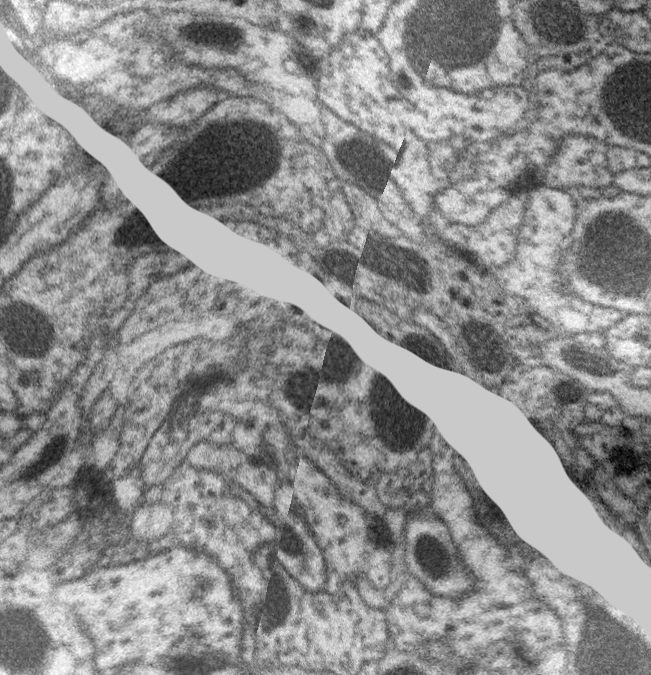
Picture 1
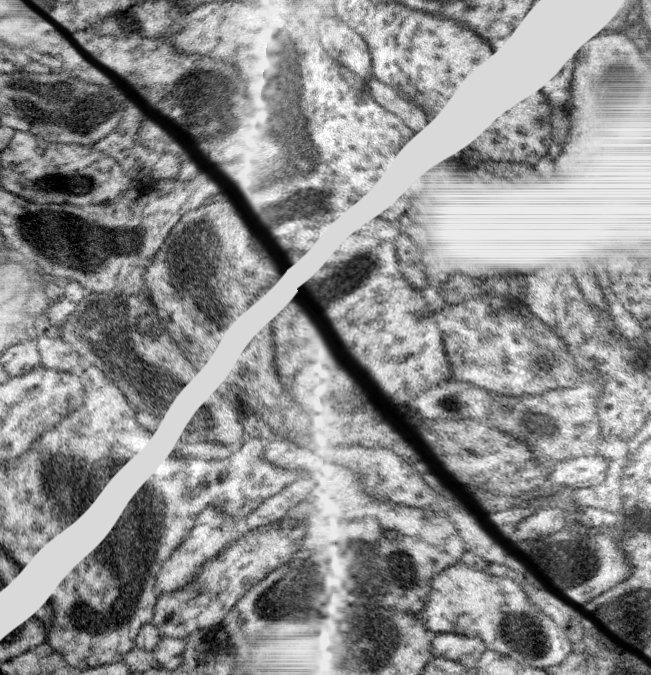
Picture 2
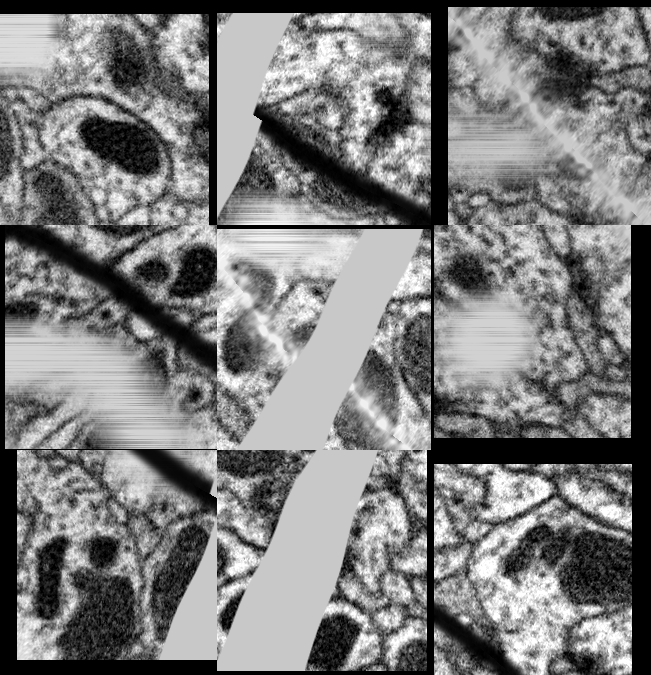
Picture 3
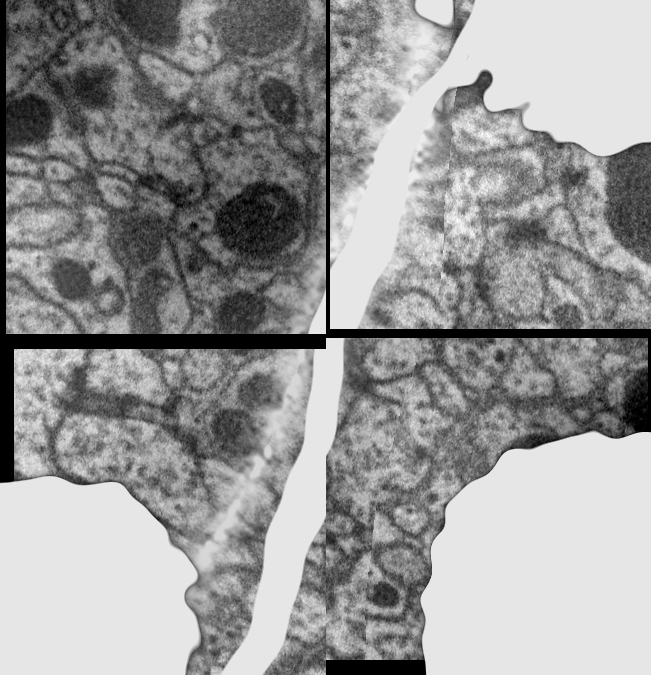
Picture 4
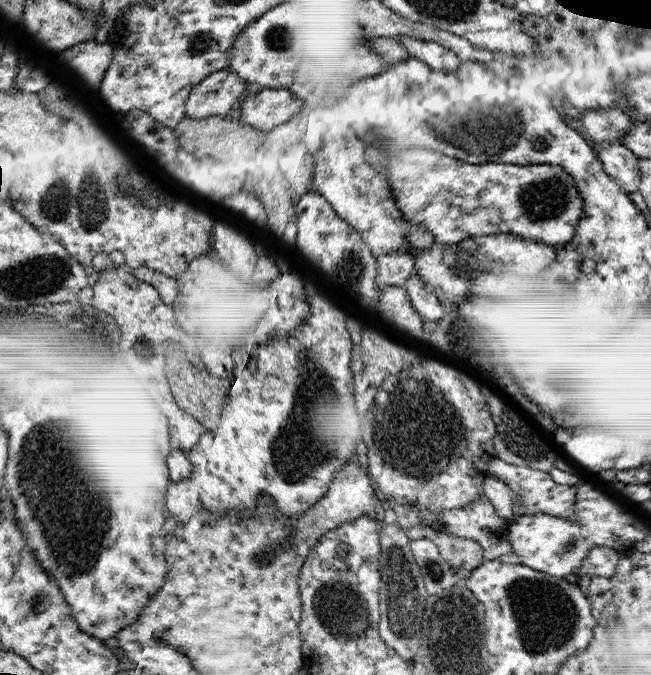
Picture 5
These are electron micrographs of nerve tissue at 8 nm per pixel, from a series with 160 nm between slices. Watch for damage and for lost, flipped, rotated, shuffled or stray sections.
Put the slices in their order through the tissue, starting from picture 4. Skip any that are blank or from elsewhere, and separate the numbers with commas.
4, 5, 3, 2, 1

